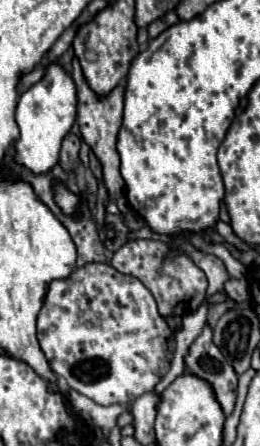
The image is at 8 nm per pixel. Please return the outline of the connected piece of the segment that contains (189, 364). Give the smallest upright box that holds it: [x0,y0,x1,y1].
[185,327,237,415]

